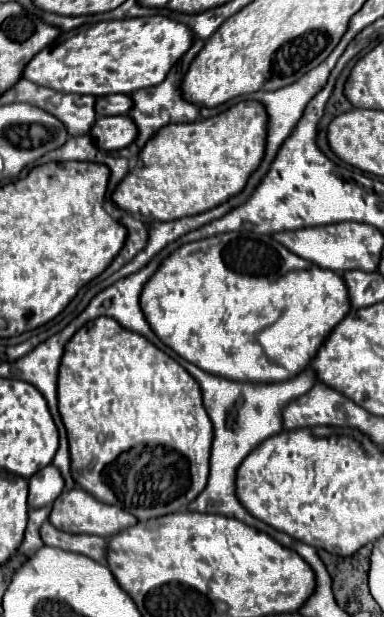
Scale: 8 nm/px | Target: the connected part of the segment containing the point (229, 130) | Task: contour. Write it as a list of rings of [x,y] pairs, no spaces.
[[[255,100],[239,102],[229,110],[211,116],[207,120],[197,120],[189,124],[171,124],[155,132],[155,136],[139,152],[137,166],[119,182],[111,200],[125,212],[141,218],[153,218],[159,222],[177,220],[183,216],[201,214],[213,206],[225,202],[229,196],[239,194],[249,178],[249,174],[259,166],[265,154],[265,126],[267,114],[263,106]]]

